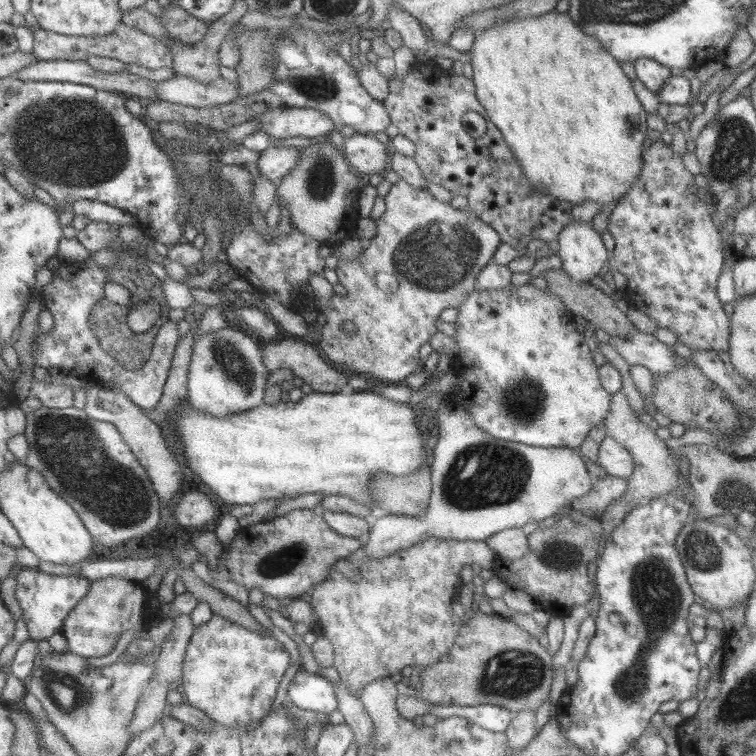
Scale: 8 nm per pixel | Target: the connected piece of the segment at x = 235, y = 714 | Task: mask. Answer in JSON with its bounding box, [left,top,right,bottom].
[180,614,291,729]

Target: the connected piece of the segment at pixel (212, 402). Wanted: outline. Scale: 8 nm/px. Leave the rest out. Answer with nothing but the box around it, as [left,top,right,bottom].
[190,327,270,418]

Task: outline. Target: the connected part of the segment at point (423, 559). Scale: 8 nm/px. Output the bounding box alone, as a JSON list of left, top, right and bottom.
[308,537,493,695]

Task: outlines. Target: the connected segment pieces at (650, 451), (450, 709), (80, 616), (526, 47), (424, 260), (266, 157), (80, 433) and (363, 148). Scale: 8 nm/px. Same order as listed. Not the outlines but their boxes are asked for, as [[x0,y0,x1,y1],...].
[[597,389,693,536],[428,704,513,733],[61,576,161,658],[467,11,650,208],[318,178,500,384],[257,146,302,186],[27,408,161,548],[343,133,387,176]]

